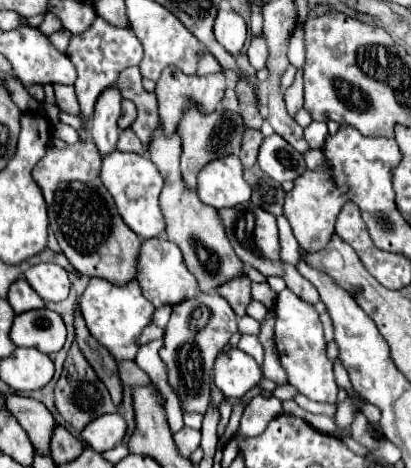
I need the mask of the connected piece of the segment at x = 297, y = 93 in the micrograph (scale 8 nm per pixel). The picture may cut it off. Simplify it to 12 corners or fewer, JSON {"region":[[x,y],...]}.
{"region":[[303,69],[284,92],[292,117],[303,106]]}

